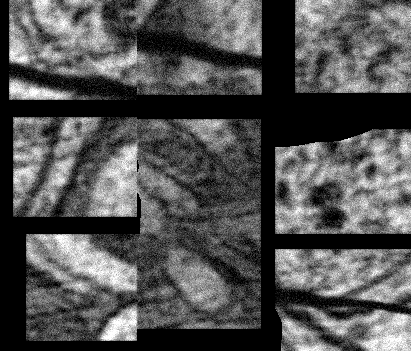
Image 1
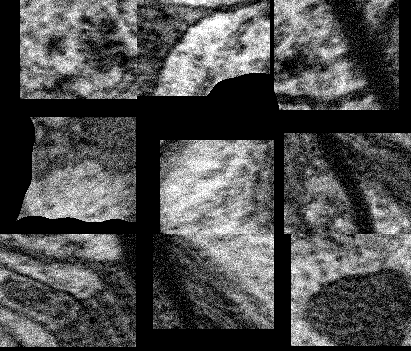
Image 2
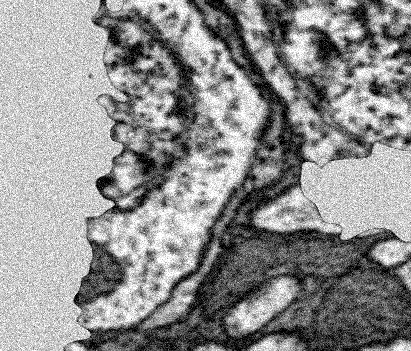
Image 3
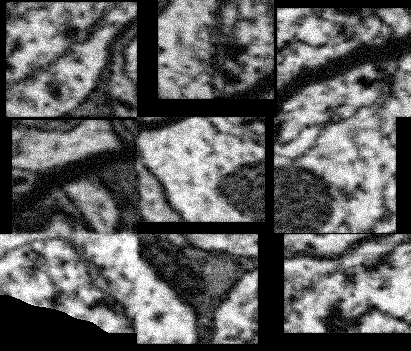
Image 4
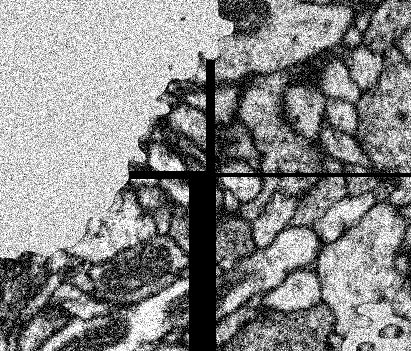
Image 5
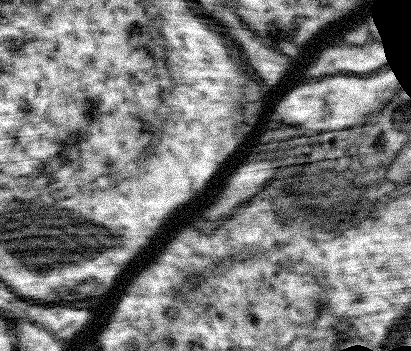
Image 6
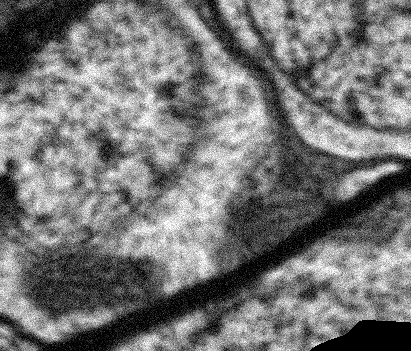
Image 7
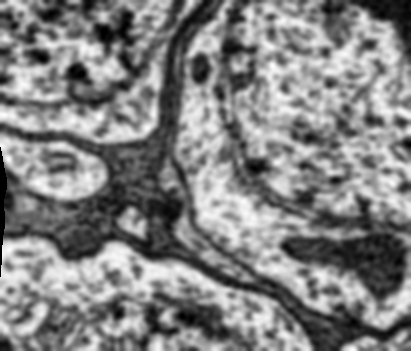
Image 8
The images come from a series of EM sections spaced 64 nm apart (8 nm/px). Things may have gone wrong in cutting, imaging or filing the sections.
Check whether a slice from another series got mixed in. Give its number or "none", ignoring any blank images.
5

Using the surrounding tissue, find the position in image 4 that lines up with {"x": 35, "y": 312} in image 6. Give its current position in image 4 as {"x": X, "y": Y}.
{"x": 328, "y": 264}

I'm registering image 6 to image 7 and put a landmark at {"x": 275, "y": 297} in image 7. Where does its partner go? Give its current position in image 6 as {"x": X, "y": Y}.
{"x": 254, "y": 260}

